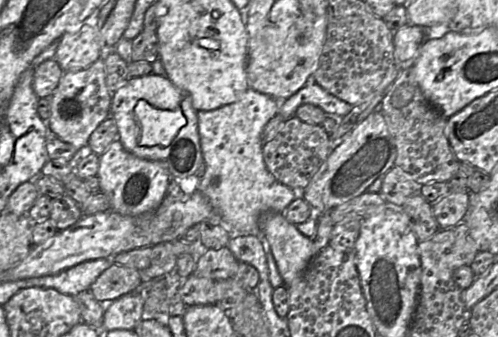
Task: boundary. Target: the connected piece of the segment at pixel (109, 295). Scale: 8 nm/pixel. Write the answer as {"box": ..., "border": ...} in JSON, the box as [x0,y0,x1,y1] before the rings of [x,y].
{"box":[89,262,141,302],"border":[[[111,262],[91,284],[89,290],[98,302],[113,301],[136,290],[141,284],[138,270]]]}

